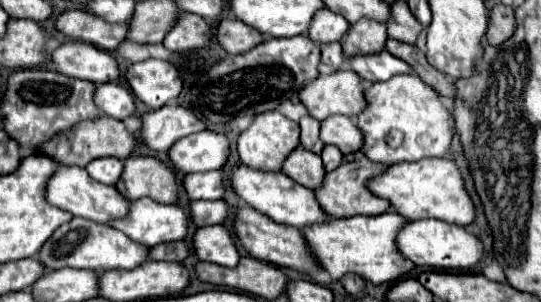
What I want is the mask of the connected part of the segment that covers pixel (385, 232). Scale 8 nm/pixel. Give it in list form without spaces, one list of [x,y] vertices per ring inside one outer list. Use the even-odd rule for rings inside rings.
[[[384,212],[378,216],[332,218],[332,222],[324,222],[324,226],[308,226],[308,230],[302,230],[302,234],[318,266],[326,270],[334,282],[342,280],[346,274],[360,274],[368,282],[384,284],[398,280],[414,268],[414,264],[398,252],[394,242],[404,224],[406,218],[400,214]]]

